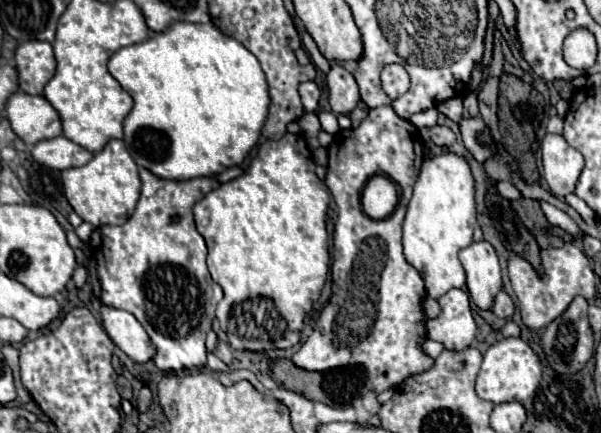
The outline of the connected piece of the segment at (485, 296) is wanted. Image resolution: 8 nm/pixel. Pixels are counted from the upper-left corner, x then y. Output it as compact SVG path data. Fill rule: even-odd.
M487 241L471 243L459 253L467 273L467 291L475 305L491 311L495 295L501 291L501 267L495 249Z

